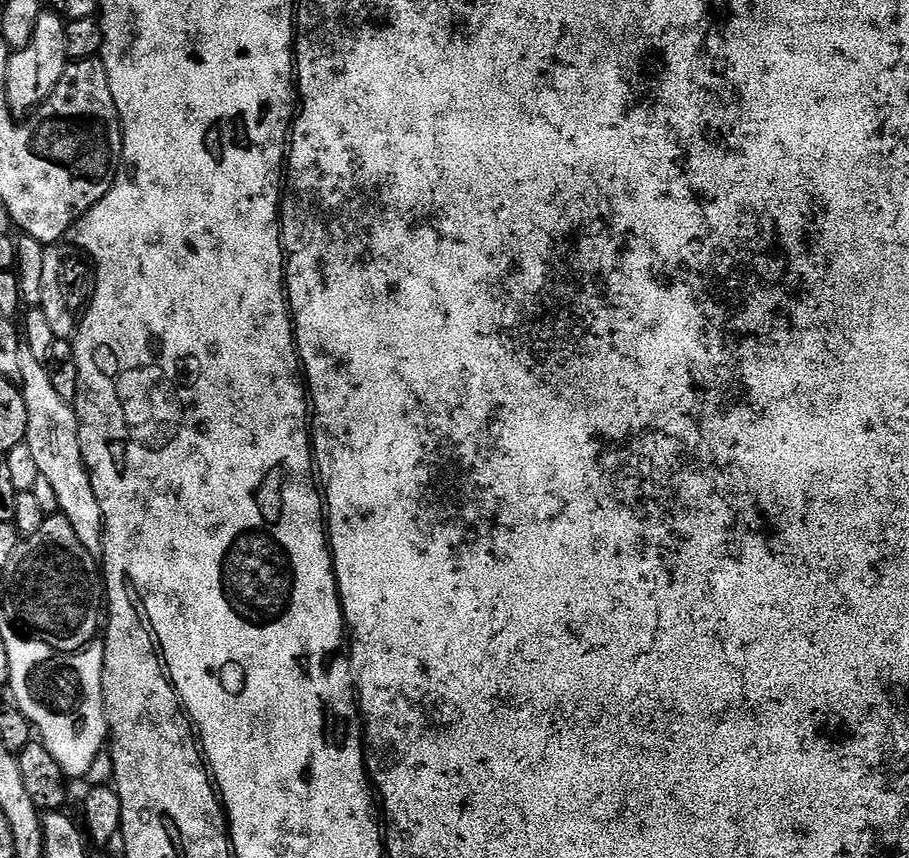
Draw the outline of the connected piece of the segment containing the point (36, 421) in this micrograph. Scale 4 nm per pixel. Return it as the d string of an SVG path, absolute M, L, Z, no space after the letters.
M21 347L22 366L18 383L24 390L26 414L28 415L28 438L30 455L38 466L40 476L50 482L58 498L59 515L65 516L78 534L78 542L90 550L97 558L104 554L104 519L98 494L94 494L92 479L82 454L80 445L80 423L76 409L67 400L63 400L50 382L50 374L45 361L36 360L30 350Z

